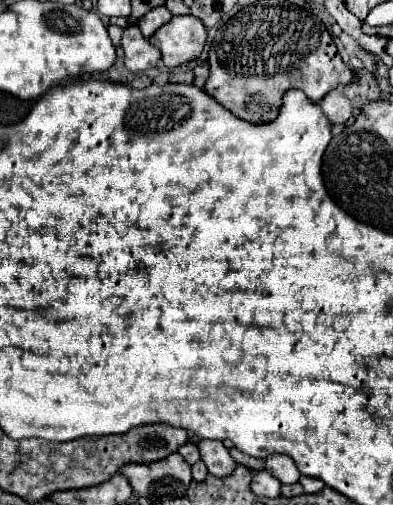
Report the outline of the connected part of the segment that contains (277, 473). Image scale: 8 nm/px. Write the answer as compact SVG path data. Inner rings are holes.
M271 454L267 458L267 470L281 482L281 484L295 484L299 480L299 470L289 456Z

